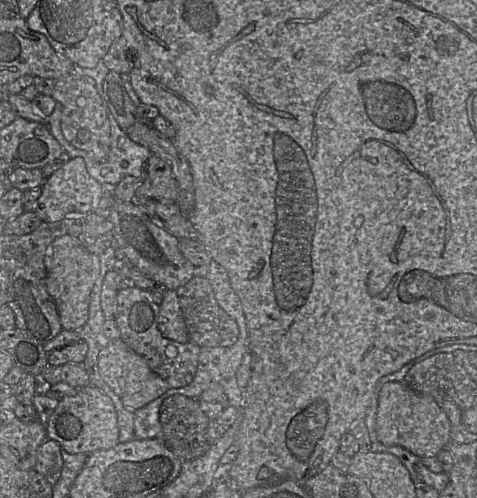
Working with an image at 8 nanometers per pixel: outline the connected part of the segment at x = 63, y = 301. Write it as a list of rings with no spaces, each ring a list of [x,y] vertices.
[[[63,235],[47,248],[44,264],[46,287],[53,297],[63,329],[78,330],[89,319],[91,293],[100,274],[100,255],[90,252],[76,237]]]

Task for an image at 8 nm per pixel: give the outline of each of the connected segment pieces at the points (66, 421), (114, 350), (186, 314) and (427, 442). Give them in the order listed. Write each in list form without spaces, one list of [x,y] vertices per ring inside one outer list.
[[[88,385],[78,390],[74,396],[59,401],[57,408],[46,422],[47,437],[55,440],[62,449],[70,454],[93,453],[114,448],[120,443],[117,412],[113,401],[100,389]]]
[[[112,340],[98,357],[102,379],[117,394],[125,407],[136,411],[147,406],[170,389],[170,385],[156,375],[146,360],[132,350],[123,340]]]
[[[194,276],[176,289],[189,339],[199,347],[227,347],[233,345],[239,336],[239,327],[218,305],[214,291],[206,277]]]
[[[403,381],[387,382],[380,396],[376,433],[382,444],[401,446],[421,458],[427,458],[437,456],[451,441],[449,417],[432,396],[415,391]]]

